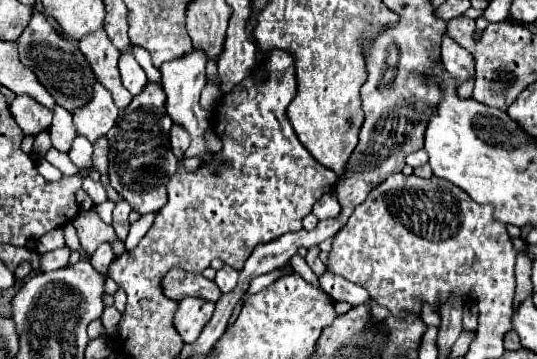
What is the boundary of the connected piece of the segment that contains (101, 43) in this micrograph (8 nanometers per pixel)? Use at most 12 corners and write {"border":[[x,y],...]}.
{"border":[[104,30],[80,40],[96,80],[126,108],[132,94],[118,72],[120,50]]}

